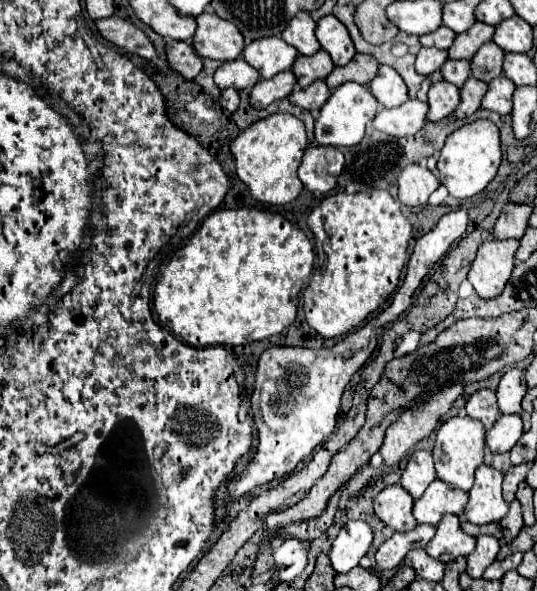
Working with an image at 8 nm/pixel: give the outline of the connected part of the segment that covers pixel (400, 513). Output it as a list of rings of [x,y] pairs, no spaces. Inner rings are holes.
[[[386,486],[380,490],[374,498],[374,512],[376,516],[396,532],[406,532],[416,526],[416,520],[412,516],[412,504],[414,498],[400,486]]]

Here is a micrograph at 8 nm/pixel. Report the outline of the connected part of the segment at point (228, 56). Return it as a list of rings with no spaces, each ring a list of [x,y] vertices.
[[[202,12],[202,16],[196,16],[196,24],[192,48],[200,58],[212,58],[220,62],[240,58],[244,38],[234,24],[218,18],[214,12]]]

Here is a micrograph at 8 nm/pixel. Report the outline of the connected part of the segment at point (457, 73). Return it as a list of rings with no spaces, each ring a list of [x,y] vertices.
[[[446,60],[446,64],[442,64],[440,68],[442,78],[458,88],[462,88],[462,84],[466,82],[466,78],[470,76],[470,60]]]

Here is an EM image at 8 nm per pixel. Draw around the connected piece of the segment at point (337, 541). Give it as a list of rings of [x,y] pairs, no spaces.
[[[352,520],[346,526],[340,528],[338,536],[332,542],[330,548],[330,560],[332,568],[340,574],[350,572],[354,566],[358,566],[360,558],[368,552],[372,544],[372,530],[366,522]]]

